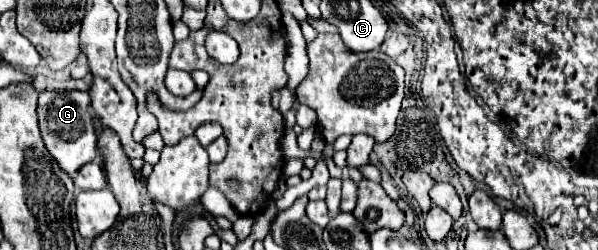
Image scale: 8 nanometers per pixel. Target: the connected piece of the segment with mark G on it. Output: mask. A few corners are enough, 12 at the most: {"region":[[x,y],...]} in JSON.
{"region":[[40,91],[44,145],[68,175],[98,155],[86,91]]}

